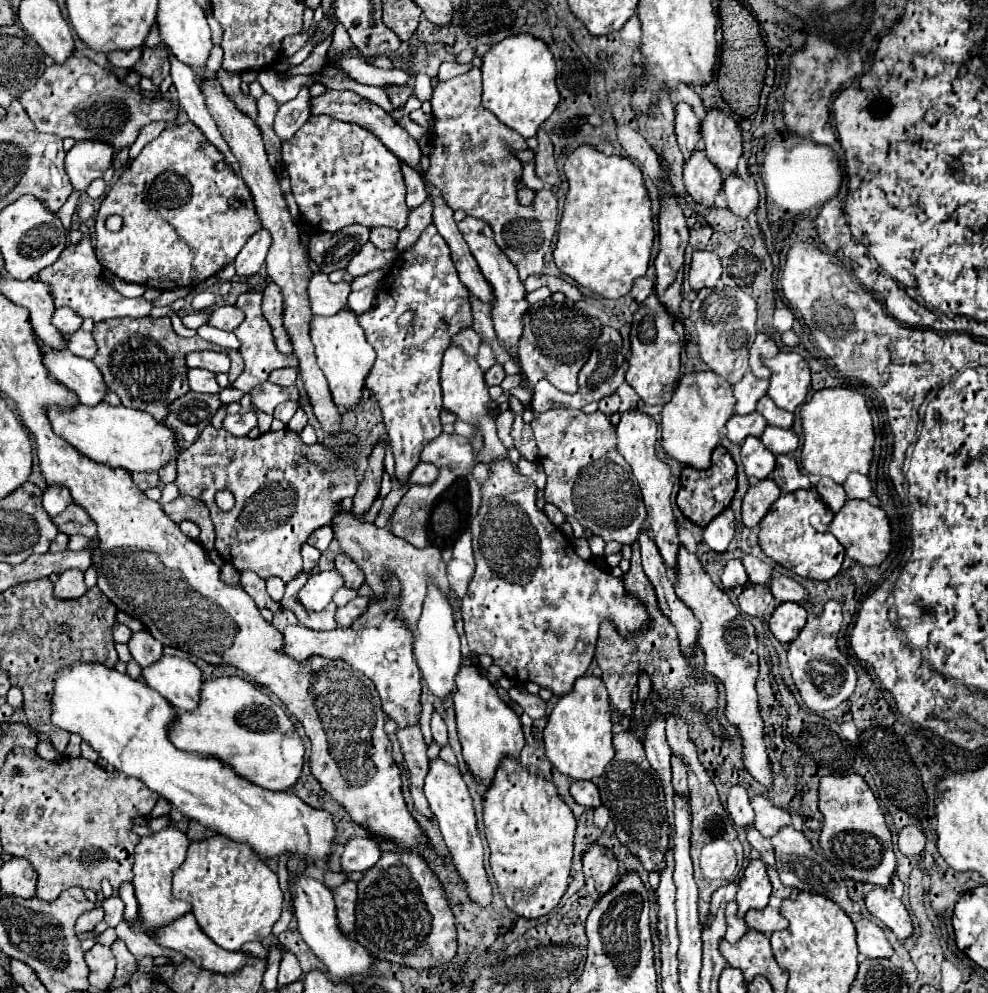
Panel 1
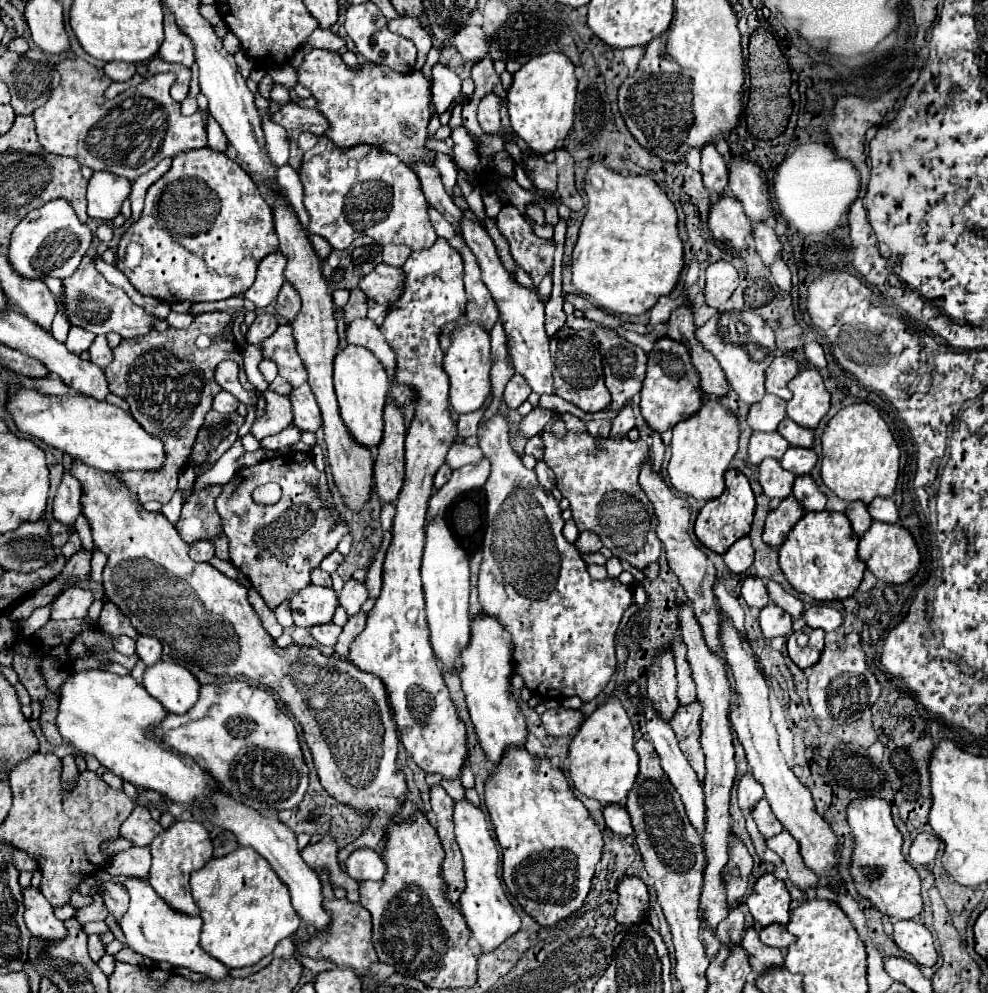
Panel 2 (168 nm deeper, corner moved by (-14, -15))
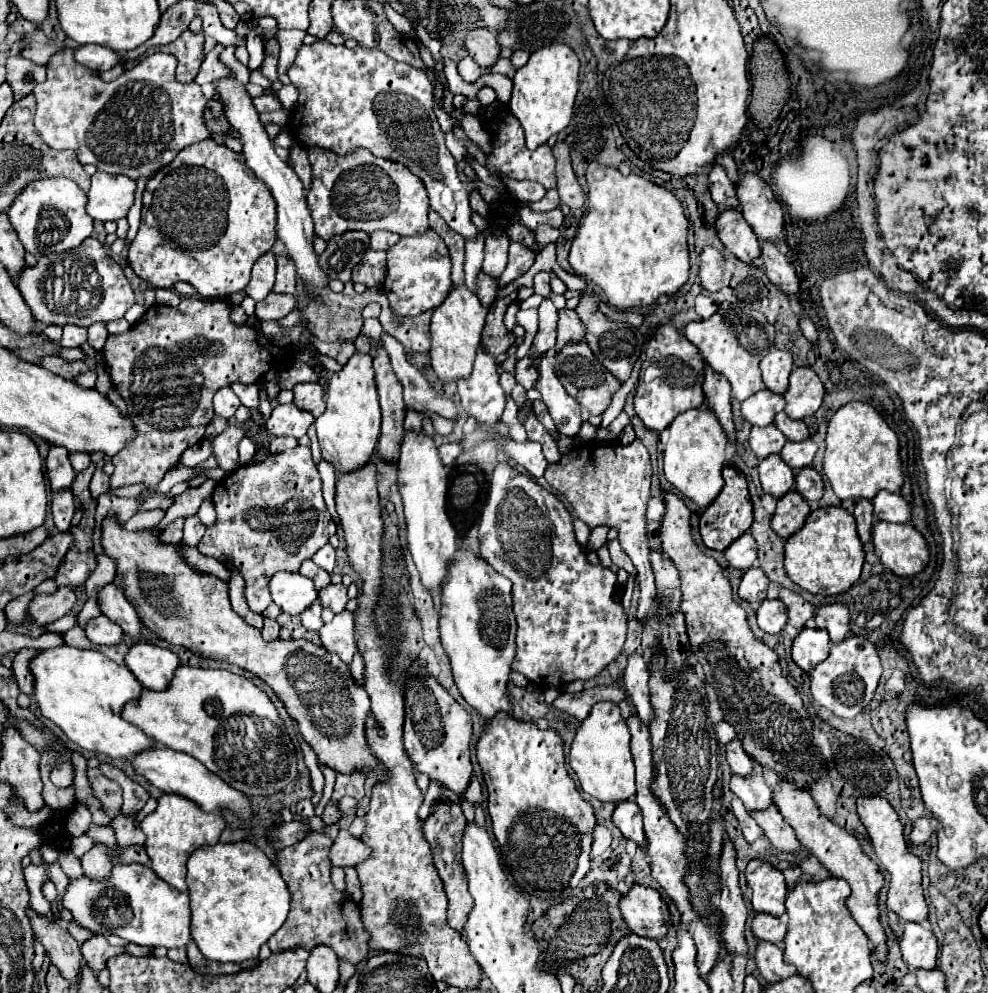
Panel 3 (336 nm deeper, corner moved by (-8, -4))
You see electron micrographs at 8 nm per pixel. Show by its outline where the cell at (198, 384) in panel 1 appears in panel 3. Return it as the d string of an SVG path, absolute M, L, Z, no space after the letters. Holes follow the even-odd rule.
M222 387L222 389L216 391L216 395L214 395L214 411L216 411L216 415L230 419L236 413L238 405L240 405L240 399L234 395L234 391L230 387Z

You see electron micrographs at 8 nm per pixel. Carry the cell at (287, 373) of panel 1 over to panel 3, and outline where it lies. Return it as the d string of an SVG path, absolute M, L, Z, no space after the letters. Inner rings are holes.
M298 383L294 385L294 405L298 409L304 409L308 413L314 415L314 419L318 419L324 409L324 387L320 383Z

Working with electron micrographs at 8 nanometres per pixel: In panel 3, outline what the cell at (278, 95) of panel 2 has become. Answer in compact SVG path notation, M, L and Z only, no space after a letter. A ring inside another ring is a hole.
M264 57L264 63L262 63L262 73L264 77L268 77L270 81L278 81L278 59L276 57Z

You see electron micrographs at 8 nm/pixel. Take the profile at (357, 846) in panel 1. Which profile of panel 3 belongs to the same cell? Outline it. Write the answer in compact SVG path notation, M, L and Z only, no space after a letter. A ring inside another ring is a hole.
M340 831L330 849L330 861L336 867L358 865L358 863L366 861L370 855L372 855L372 849L366 843L362 843L360 839L352 837L348 831Z

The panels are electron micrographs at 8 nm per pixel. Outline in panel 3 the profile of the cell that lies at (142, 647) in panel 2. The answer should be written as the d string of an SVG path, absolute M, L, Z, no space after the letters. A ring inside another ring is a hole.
M106 585L98 591L98 603L100 609L106 617L110 617L114 623L118 623L126 635L130 637L138 637L142 633L142 621L136 613L136 609L132 609L132 605L126 601L124 593L120 593L120 589L116 589L116 585Z

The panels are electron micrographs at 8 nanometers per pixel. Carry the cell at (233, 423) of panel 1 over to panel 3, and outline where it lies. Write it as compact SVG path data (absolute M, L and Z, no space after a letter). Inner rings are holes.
M280 405L272 411L272 415L266 421L266 431L272 437L290 435L290 437L302 437L306 429L314 423L314 417L308 411L296 409L296 405Z

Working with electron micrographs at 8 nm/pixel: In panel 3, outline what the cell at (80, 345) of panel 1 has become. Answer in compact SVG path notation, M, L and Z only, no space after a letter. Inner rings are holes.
M96 323L96 325L88 327L88 343L94 351L102 351L106 339L108 339L108 331L106 331L104 323Z

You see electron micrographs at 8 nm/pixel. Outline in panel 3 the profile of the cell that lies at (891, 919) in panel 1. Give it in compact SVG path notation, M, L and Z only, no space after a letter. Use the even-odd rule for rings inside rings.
M902 923L902 937L900 937L900 949L902 949L902 957L904 963L908 967L916 967L916 969L932 969L936 967L936 953L938 953L938 943L934 933L930 931L928 925L922 923Z

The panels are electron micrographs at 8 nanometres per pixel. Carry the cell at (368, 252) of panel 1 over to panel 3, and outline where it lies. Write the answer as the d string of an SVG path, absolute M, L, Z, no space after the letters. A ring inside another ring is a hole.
M370 249L364 255L364 261L360 261L352 269L352 281L364 283L366 287L382 287L386 281L386 273L386 251Z

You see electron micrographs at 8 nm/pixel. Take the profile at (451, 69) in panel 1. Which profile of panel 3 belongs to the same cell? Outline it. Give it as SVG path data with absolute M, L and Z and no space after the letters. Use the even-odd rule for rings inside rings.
M464 57L458 63L458 73L466 83L474 83L480 75L482 75L482 67L472 59L472 57Z

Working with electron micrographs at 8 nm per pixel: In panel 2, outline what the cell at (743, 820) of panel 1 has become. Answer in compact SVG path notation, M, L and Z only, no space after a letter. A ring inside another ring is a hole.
M750 770L746 776L742 776L742 780L738 782L738 802L740 802L740 808L748 814L752 810L752 806L764 798L764 788L762 784L758 784L754 780L754 776L750 776Z

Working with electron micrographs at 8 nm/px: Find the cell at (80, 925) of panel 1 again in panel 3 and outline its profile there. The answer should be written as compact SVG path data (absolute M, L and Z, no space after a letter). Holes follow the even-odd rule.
M92 935L88 941L82 943L82 957L86 959L86 963L94 969L100 971L104 969L106 961L114 955L125 952L124 946L112 946L104 935Z

